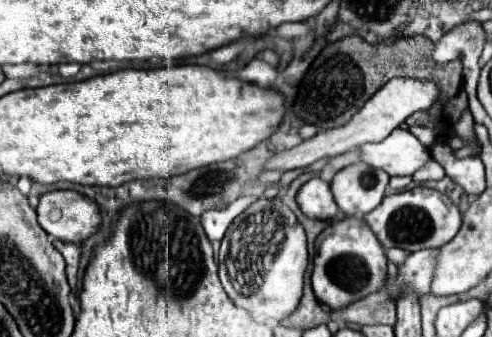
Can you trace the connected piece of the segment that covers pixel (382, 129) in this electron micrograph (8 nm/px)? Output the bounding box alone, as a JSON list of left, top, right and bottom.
[265,77,439,171]

